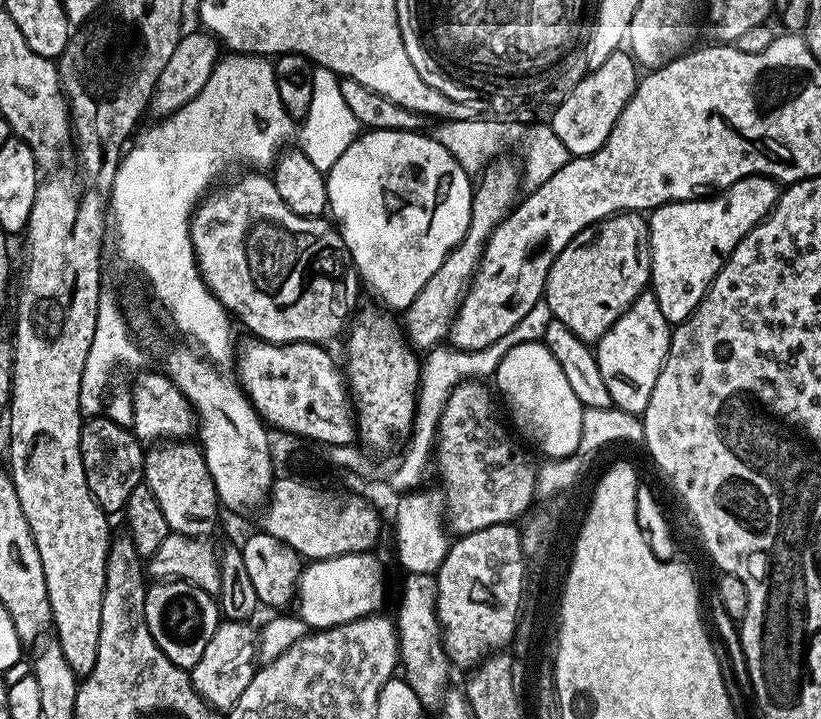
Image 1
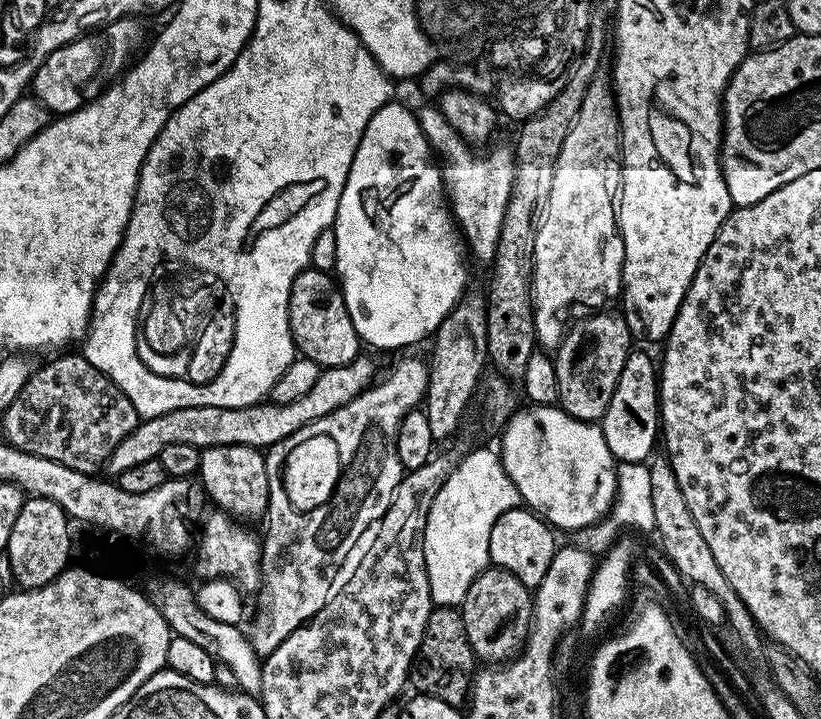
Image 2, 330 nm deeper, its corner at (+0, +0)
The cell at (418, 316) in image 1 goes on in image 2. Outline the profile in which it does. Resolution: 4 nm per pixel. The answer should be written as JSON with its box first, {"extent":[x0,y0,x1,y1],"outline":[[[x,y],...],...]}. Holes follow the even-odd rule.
{"extent":[106,354,377,478],"outline":[[[361,354],[352,364],[323,369],[313,389],[289,404],[261,402],[237,408],[182,406],[182,410],[170,410],[170,414],[158,414],[149,420],[141,419],[140,425],[126,434],[126,438],[118,442],[114,454],[110,454],[106,465],[107,475],[115,478],[122,474],[122,470],[138,466],[138,462],[155,460],[166,446],[189,445],[198,446],[202,450],[210,446],[250,446],[261,450],[273,448],[278,442],[290,438],[290,434],[302,426],[346,406],[346,402],[362,394],[373,383],[377,375],[375,372],[375,362],[367,354]]]}

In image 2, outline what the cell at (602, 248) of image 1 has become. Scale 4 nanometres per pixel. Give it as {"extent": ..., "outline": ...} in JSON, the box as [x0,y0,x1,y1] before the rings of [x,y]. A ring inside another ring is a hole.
{"extent":[555,310,634,421],"outline":[[[609,310],[588,314],[564,333],[560,347],[555,349],[556,373],[558,374],[558,404],[576,420],[603,421],[606,406],[614,398],[614,386],[618,386],[618,374],[634,344],[623,315],[616,316]]]}

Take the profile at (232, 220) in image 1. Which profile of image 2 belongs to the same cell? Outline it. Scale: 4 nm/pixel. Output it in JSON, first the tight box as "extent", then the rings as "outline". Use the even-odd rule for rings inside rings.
{"extent":[288,266,362,369],"outline":[[[309,266],[298,274],[298,278],[294,278],[288,317],[297,353],[303,359],[313,360],[321,369],[352,364],[361,355],[362,341],[354,330],[350,310],[346,310],[339,283],[329,273],[319,272],[317,268]]]}

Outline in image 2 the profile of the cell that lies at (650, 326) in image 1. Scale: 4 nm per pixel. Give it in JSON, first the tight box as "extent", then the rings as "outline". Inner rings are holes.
{"extent":[602,351,660,464],"outline":[[[636,351],[628,353],[622,374],[618,374],[618,386],[614,386],[614,398],[610,398],[602,421],[606,446],[610,446],[610,454],[621,464],[645,463],[653,455],[652,447],[655,444],[657,447],[660,432],[658,366],[646,353]]]}

